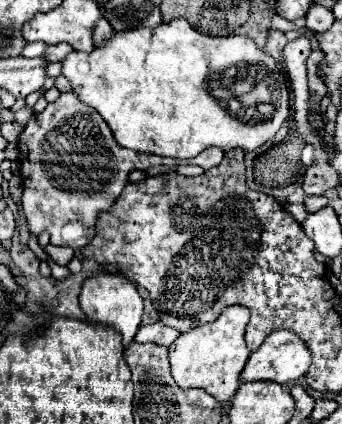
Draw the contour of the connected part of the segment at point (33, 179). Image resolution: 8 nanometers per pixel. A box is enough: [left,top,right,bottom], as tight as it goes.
[18,92,166,250]

